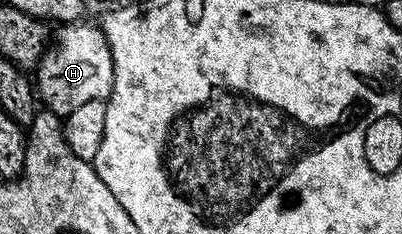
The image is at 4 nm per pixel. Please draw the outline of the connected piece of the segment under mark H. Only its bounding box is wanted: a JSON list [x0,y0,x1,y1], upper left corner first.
[34,23,114,118]

